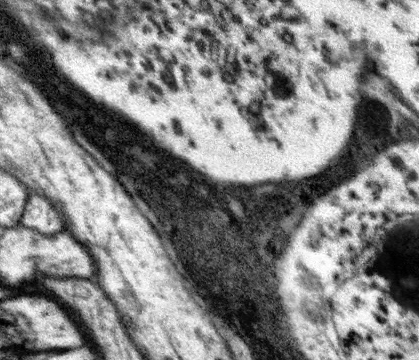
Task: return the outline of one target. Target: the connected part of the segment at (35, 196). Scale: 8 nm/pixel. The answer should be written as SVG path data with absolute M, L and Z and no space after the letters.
M38 191L29 193L20 224L48 236L60 232L64 226L56 207Z

